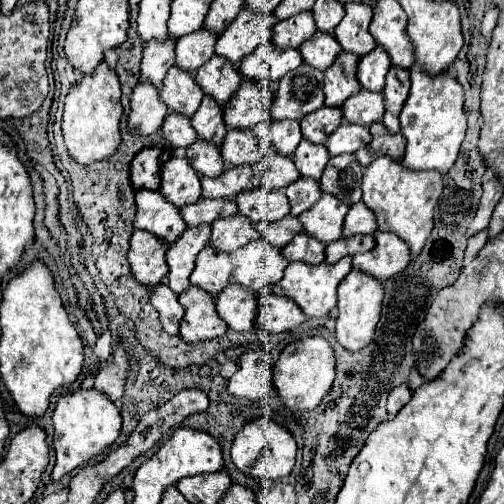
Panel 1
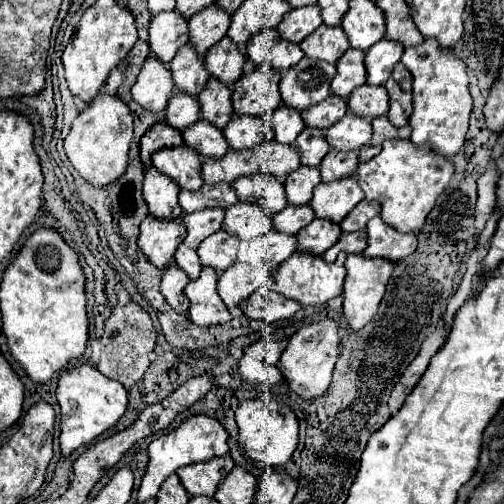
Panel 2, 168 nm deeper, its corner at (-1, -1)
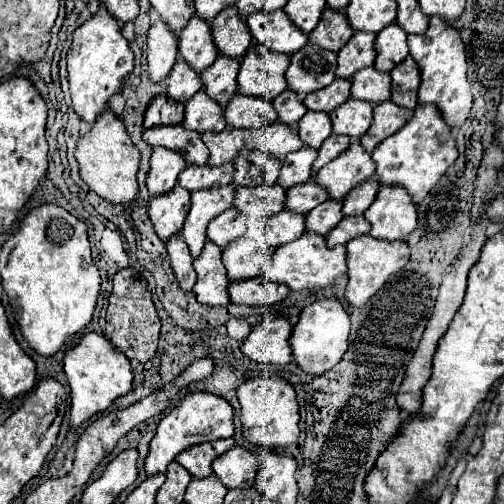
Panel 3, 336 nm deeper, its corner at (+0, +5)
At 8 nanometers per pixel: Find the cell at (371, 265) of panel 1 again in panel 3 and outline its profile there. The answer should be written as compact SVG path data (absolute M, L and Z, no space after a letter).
M379 185L379 193L373 205L365 211L365 219L371 223L371 235L385 241L405 239L417 225L415 201L407 201L401 195L409 195L397 185Z

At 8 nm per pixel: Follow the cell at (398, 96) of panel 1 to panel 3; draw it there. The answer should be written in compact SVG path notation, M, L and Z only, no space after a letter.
M407 57L401 65L397 65L391 71L391 79L393 79L391 101L401 107L415 109L419 89L419 65L413 61L413 57Z

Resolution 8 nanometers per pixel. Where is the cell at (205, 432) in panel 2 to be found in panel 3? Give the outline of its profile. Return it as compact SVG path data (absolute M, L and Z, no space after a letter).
M197 391L189 393L181 399L181 403L161 419L157 425L155 437L151 439L151 449L145 459L145 471L147 475L155 473L165 473L167 465L187 447L205 443L205 441L215 441L215 439L225 439L233 437L233 407L223 399L207 391Z

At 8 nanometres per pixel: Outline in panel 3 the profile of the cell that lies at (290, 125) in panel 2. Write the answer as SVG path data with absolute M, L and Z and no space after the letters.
M291 89L283 91L277 99L273 99L273 105L277 109L277 115L279 115L281 123L287 123L287 125L295 125L307 111L305 105L301 103L299 95L293 93Z

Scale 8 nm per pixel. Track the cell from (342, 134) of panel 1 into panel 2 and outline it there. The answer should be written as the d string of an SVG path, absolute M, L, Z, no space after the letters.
M352 113L344 115L338 125L330 127L326 131L326 139L332 149L336 151L360 151L362 145L366 145L372 137L372 125L366 119L360 119Z

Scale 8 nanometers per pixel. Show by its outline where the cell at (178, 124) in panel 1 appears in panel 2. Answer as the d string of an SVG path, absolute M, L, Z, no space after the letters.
M176 93L166 107L166 123L178 131L186 131L200 119L200 107L196 99L190 99L190 95Z

